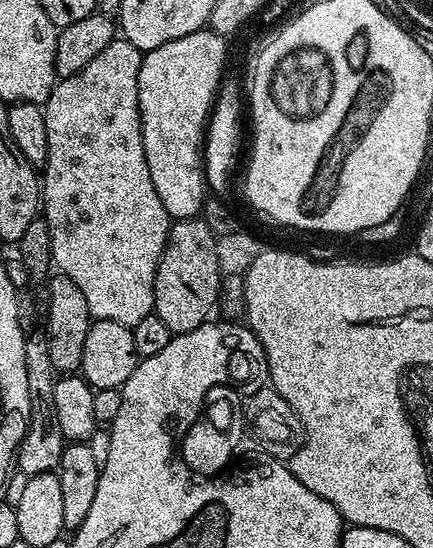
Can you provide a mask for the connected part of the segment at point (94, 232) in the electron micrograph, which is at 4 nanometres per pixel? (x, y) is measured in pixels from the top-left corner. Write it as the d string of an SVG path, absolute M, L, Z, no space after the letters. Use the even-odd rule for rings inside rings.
M117 36L82 72L78 72L69 78L57 81L56 86L50 92L48 101L43 103L42 109L46 120L46 148L48 155L42 167L42 217L50 228L52 237L51 261L59 273L64 274L82 292L86 299L86 308L91 312L93 319L114 320L114 324L134 327L138 320L144 319L147 314L153 313L154 306L154 280L156 269L160 263L160 257L164 255L164 245L168 243L168 227L170 219L166 208L162 208L162 200L158 200L158 191L154 189L154 180L150 180L150 168L144 151L144 141L140 131L140 105L138 104L138 72L142 52L134 48L123 36Z

